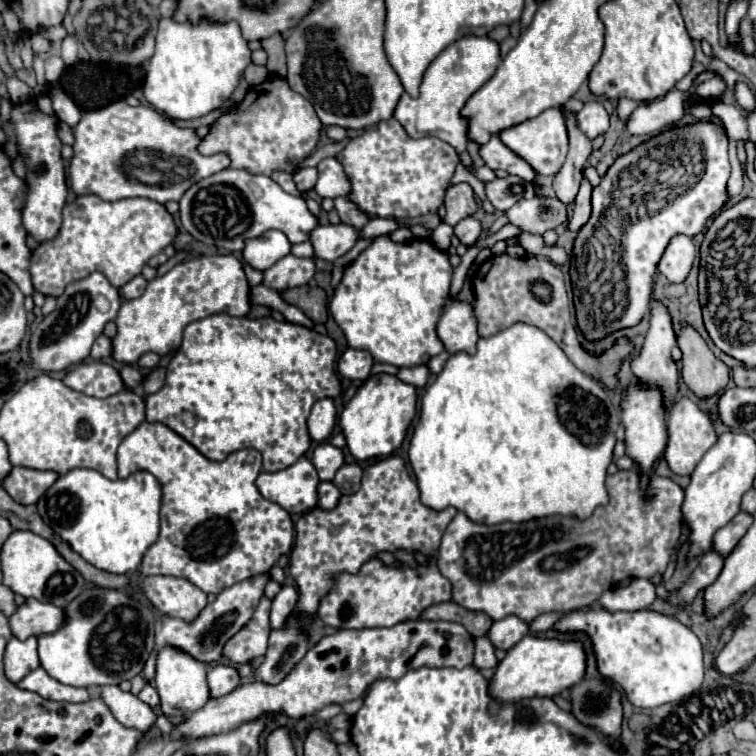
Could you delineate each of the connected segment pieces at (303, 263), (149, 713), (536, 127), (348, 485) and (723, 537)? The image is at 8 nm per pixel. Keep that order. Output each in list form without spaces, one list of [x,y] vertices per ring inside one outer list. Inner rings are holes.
[[[284,256],[272,268],[264,270],[264,286],[282,292],[286,288],[302,286],[316,274],[314,258],[298,258],[298,256]]]
[[[104,686],[100,688],[100,698],[110,708],[114,718],[126,728],[148,730],[152,722],[156,722],[156,714],[148,704],[144,704],[132,692],[122,692],[120,686]]]
[[[550,108],[544,110],[540,116],[524,120],[512,128],[504,128],[500,134],[500,140],[514,152],[518,154],[522,160],[526,160],[536,174],[542,176],[554,176],[564,160],[566,160],[566,152],[568,152],[568,132],[566,132],[566,120],[562,110],[558,108]]]
[[[344,464],[336,472],[332,484],[336,484],[336,488],[340,488],[342,494],[352,494],[352,492],[358,492],[360,478],[362,478],[362,468],[358,464]]]
[[[738,512],[724,528],[720,528],[712,538],[712,550],[718,552],[722,558],[726,558],[734,546],[740,542],[740,538],[746,534],[746,530],[752,524],[752,516],[746,512]]]

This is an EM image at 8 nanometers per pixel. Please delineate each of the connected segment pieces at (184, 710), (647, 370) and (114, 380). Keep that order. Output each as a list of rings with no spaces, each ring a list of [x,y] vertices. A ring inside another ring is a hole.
[[[164,646],[156,656],[156,674],[154,674],[154,686],[160,694],[162,712],[166,716],[184,718],[184,716],[192,714],[194,710],[202,708],[210,700],[206,672],[208,672],[208,666],[204,662],[188,656],[188,652],[174,648],[174,646]]]
[[[652,298],[650,300],[650,328],[648,328],[648,334],[644,338],[644,344],[640,348],[640,352],[634,356],[632,360],[632,372],[644,382],[644,384],[652,384],[652,386],[660,386],[662,388],[662,394],[664,394],[664,402],[666,406],[670,408],[672,406],[672,396],[678,388],[678,368],[670,356],[670,350],[672,346],[676,344],[676,334],[674,334],[674,328],[672,328],[672,316],[668,312],[668,308]]]
[[[106,362],[80,364],[74,370],[70,370],[62,378],[62,382],[68,388],[82,392],[86,396],[94,396],[94,398],[108,398],[108,396],[124,390],[120,372]]]

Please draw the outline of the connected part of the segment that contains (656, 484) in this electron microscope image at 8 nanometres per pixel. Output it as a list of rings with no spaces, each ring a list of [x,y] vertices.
[[[620,470],[614,476],[608,476],[606,490],[610,502],[596,508],[586,520],[578,520],[576,516],[546,516],[520,524],[502,522],[486,526],[472,522],[464,512],[458,512],[448,524],[438,550],[438,568],[452,582],[454,602],[474,612],[486,612],[492,620],[514,614],[532,622],[544,612],[570,612],[592,606],[604,590],[626,578],[650,578],[664,572],[682,530],[684,490],[670,478],[652,476],[648,490],[650,498],[646,500],[636,470]]]

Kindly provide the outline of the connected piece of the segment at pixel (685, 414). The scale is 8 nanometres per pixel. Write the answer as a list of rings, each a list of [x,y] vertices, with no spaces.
[[[680,398],[678,402],[668,410],[668,446],[664,450],[664,458],[668,462],[668,466],[672,468],[672,472],[688,476],[694,472],[696,464],[700,462],[700,458],[708,452],[708,448],[712,448],[712,444],[716,444],[716,432],[714,426],[710,422],[710,416],[706,412],[702,412],[690,398]]]

